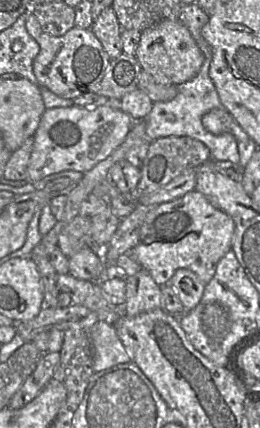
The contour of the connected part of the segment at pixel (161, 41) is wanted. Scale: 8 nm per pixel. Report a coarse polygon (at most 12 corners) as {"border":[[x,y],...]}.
{"border":[[165,19],[135,57],[158,84],[193,79],[205,61],[189,29]]}

